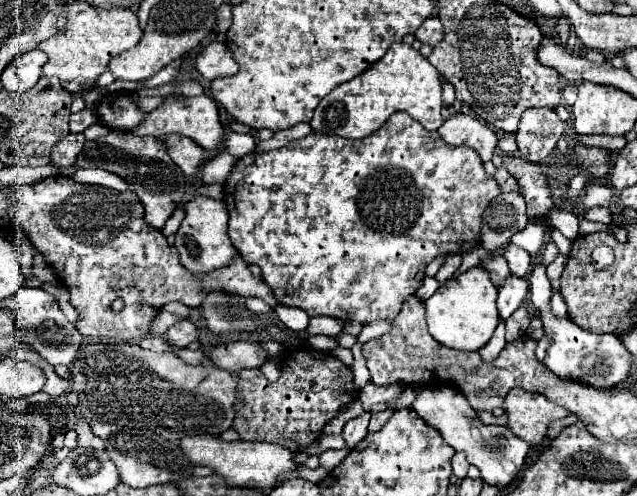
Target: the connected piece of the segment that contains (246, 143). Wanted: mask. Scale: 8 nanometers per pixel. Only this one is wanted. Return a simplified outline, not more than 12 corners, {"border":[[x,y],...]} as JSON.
{"border":[[230,133],[226,151],[234,157],[252,153],[258,141],[250,133]]}

